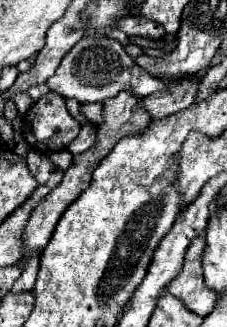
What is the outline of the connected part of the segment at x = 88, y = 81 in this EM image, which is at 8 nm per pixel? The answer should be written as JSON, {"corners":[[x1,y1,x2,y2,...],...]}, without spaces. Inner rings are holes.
{"corners":[[85,36,83,40,79,40,71,48,71,52,67,52,57,72,45,84,51,92,61,94,63,98,73,98,79,104,105,102,107,98,115,98,119,92,131,92,135,96,141,96,167,90,167,84,163,80,145,72,117,40,107,36]]}

